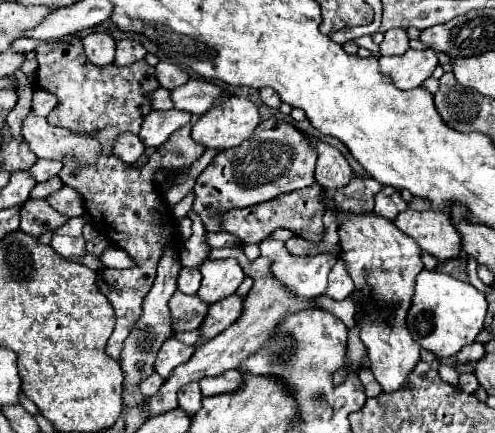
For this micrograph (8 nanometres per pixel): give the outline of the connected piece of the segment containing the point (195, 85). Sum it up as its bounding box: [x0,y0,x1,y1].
[172,80,230,114]

